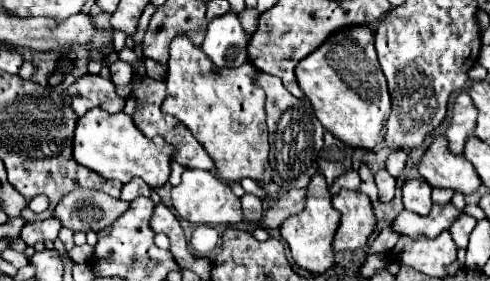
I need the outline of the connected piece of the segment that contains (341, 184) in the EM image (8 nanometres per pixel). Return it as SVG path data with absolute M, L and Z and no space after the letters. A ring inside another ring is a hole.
M347 171L347 173L341 175L339 179L335 179L331 191L337 193L337 191L341 191L341 189L359 189L359 185L361 185L359 175L357 175L355 171Z

